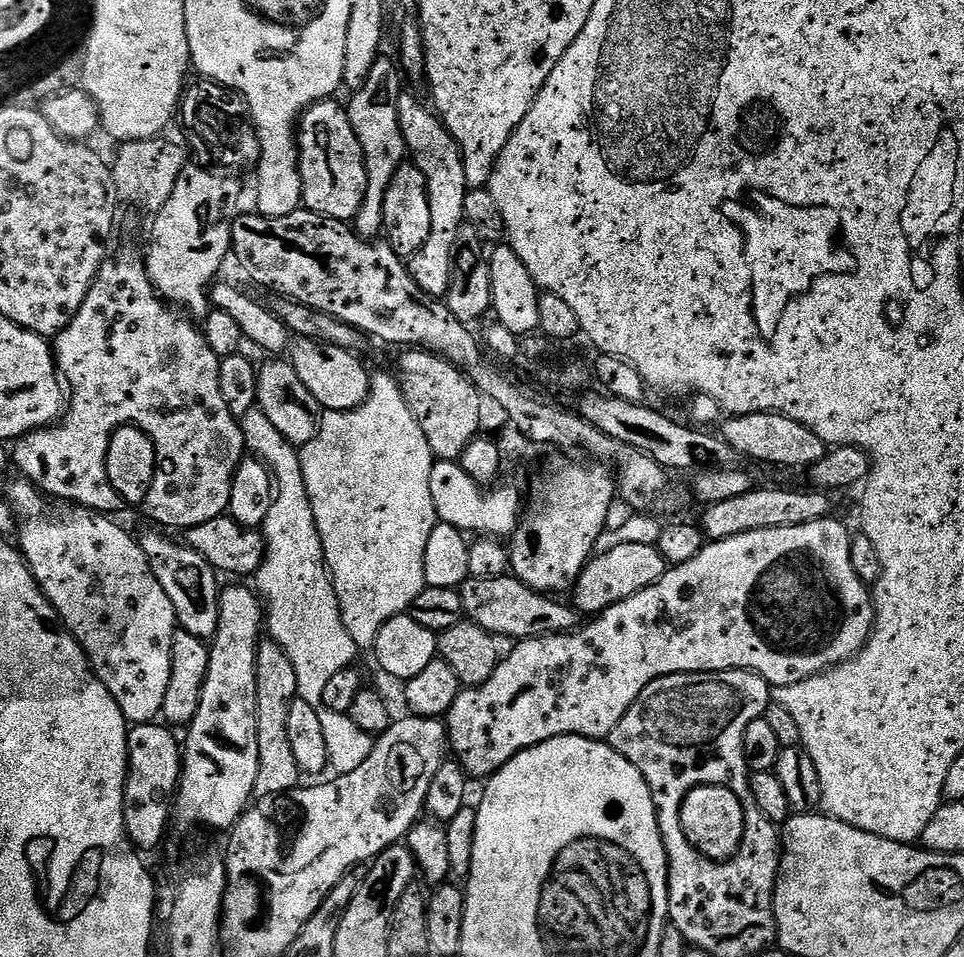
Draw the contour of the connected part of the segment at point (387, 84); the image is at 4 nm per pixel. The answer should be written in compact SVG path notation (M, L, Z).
M387 54L377 56L370 78L361 88L351 93L352 101L347 101L350 126L362 146L366 162L366 198L358 210L354 221L356 232L365 238L376 238L384 231L382 206L386 202L386 190L390 190L390 178L405 163L408 144L402 138L402 126L398 126L398 102L401 92L405 91L406 80L402 69L395 59Z

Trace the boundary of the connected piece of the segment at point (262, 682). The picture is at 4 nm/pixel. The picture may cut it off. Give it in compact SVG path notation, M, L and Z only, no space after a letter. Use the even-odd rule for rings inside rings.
M271 638L261 639L258 646L258 698L256 699L256 729L258 730L258 782L255 795L280 796L283 792L291 793L301 783L302 773L298 766L298 758L294 758L294 746L290 746L290 733L286 730L286 722L290 719L290 706L297 699L296 687L298 674L294 674L294 662L275 644Z

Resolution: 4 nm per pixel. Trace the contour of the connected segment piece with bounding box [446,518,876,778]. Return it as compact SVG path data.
M833 518L806 522L802 526L782 526L770 530L750 530L746 534L738 534L734 538L714 540L705 543L704 548L690 562L682 562L669 567L662 578L654 586L646 586L638 594L610 606L599 613L588 625L577 627L570 632L560 632L556 636L533 636L521 640L515 645L512 653L505 655L499 666L490 674L485 684L476 688L465 687L454 698L454 706L446 714L448 729L448 746L451 755L460 761L460 765L469 777L487 778L493 776L506 762L510 762L520 752L527 748L538 746L550 738L559 736L585 736L591 740L604 740L611 737L614 726L622 722L626 710L642 694L642 690L650 682L660 676L669 676L675 672L725 672L735 668L747 668L749 672L759 672L764 681L772 688L785 688L791 684L802 682L811 676L817 676L825 668L833 668L843 660L850 660L864 649L864 645L872 637L876 622L876 606L869 585L863 584L858 578L858 570L854 570L854 562L850 560L852 536L844 524L839 524Z

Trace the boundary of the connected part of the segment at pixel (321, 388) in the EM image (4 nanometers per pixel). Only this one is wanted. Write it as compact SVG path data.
M311 338L297 339L290 350L290 363L298 370L298 378L302 378L306 390L318 398L321 409L330 412L354 410L368 401L372 390L370 372L358 357L356 352Z

